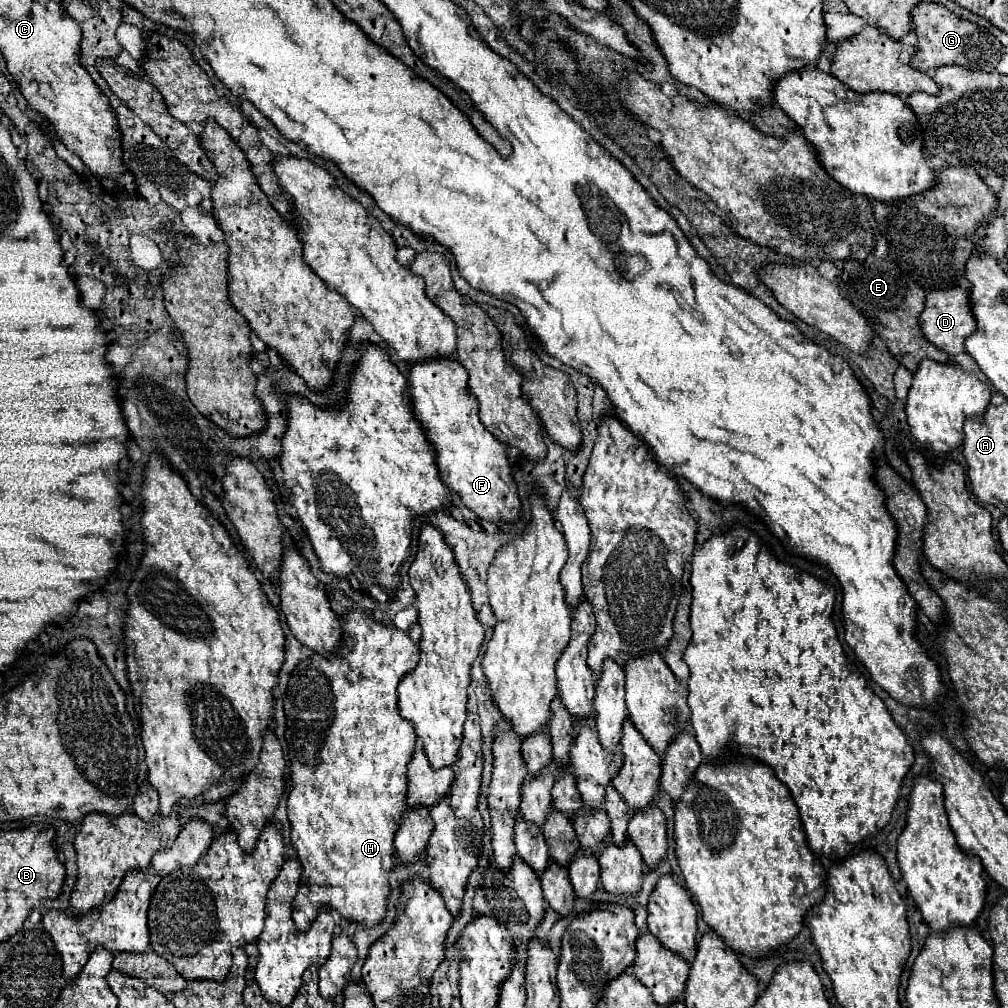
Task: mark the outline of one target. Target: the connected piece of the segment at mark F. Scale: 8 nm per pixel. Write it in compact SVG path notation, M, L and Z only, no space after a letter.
M451 357L415 363L409 377L413 415L437 451L437 467L443 483L461 497L463 505L483 521L513 523L521 517L521 501L507 451L479 421L479 401L469 393L467 381L469 373Z

